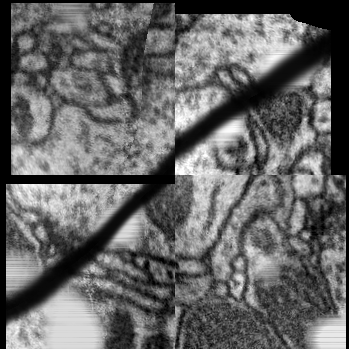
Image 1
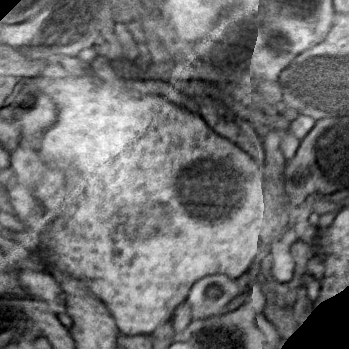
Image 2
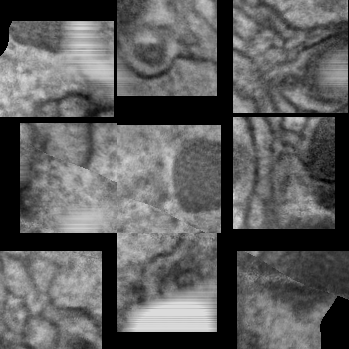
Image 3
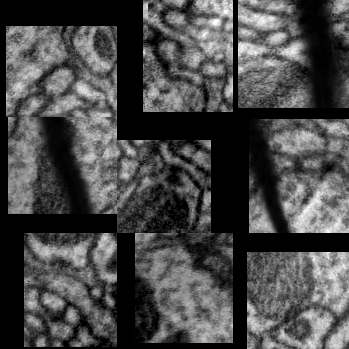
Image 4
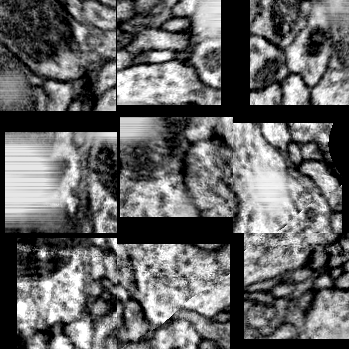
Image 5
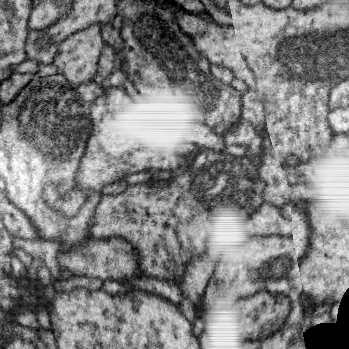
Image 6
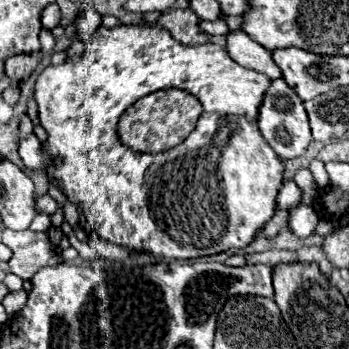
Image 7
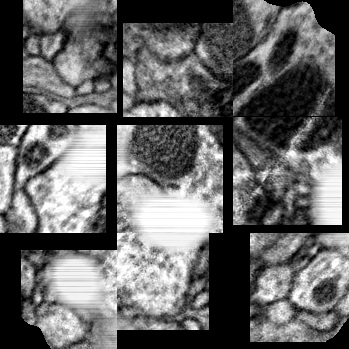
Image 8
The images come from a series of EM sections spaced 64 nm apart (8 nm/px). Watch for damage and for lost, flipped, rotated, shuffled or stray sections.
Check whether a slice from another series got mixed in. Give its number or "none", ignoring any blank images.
6

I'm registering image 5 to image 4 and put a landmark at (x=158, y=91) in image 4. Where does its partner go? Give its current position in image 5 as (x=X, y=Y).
(x=253, y=259)

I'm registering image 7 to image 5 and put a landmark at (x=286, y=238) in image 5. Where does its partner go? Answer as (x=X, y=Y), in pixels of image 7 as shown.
(x=95, y=94)

